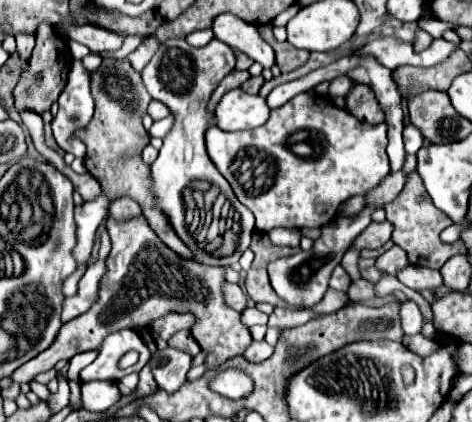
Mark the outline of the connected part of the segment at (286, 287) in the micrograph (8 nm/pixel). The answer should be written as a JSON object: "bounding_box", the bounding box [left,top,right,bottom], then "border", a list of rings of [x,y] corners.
{"bounding_box":[268,207,374,307],"border":[[[366,207],[354,217],[338,217],[338,219],[334,219],[332,223],[322,227],[322,235],[314,241],[310,251],[300,251],[300,253],[292,255],[292,257],[282,257],[282,259],[272,261],[268,265],[268,273],[270,273],[270,283],[272,283],[274,291],[278,293],[278,297],[284,299],[288,305],[298,305],[298,307],[316,305],[324,297],[324,293],[328,289],[332,269],[340,263],[342,255],[352,245],[352,241],[370,225],[372,211],[374,211],[372,207]]]}

